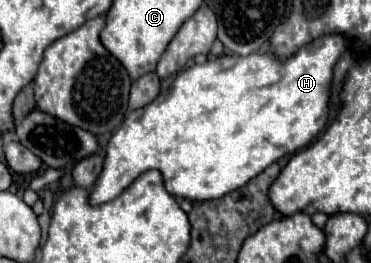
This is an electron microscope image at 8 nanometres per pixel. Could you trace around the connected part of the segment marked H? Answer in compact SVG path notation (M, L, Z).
M324 35L286 61L278 61L268 53L252 53L248 57L222 55L208 59L204 65L192 65L190 69L180 71L172 85L152 103L128 113L120 129L110 137L104 167L90 189L88 203L100 205L116 199L140 173L150 169L162 173L164 187L170 195L188 201L218 199L246 185L268 165L306 147L326 127L332 67L346 47L346 37Z

